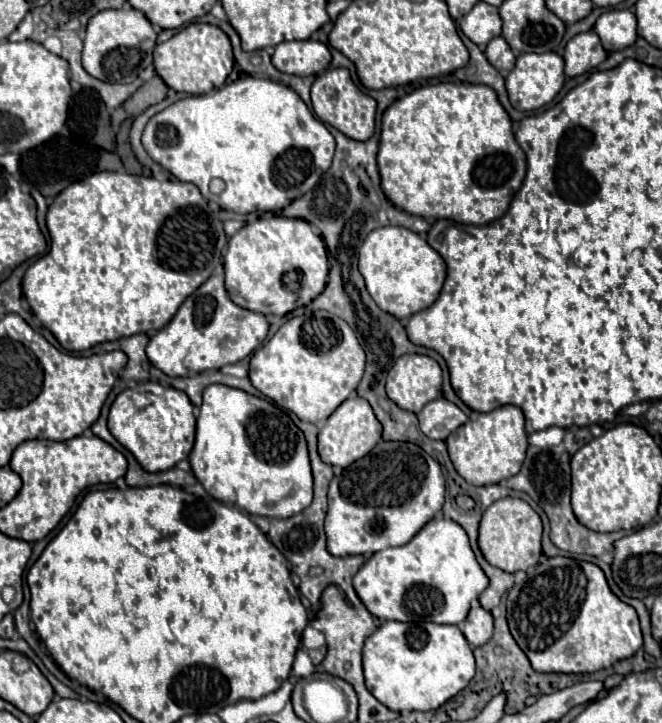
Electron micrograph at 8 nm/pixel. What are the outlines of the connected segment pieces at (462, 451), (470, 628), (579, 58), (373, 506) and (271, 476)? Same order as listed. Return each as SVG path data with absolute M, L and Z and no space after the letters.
M500 406L486 414L474 414L470 422L460 426L456 432L452 432L452 436L448 436L445 442L456 472L466 482L476 486L498 484L500 480L518 474L524 464L526 448L528 448L524 414L518 406Z
M474 604L470 608L468 618L464 620L464 630L462 630L470 646L484 646L492 638L492 630L494 630L492 614L482 606Z
M594 30L582 32L574 36L564 48L564 62L566 62L566 76L580 76L594 70L600 62L606 60L606 50L600 44L600 38Z
M378 442L370 454L356 460L348 468L336 472L328 490L328 514L326 514L326 536L328 552L334 556L362 554L372 556L374 552L388 546L404 546L416 532L430 522L444 504L444 476L440 464L428 456L420 446L410 442Z
M210 384L196 424L190 466L204 490L252 516L292 518L312 504L312 468L304 432L274 402L224 384Z

